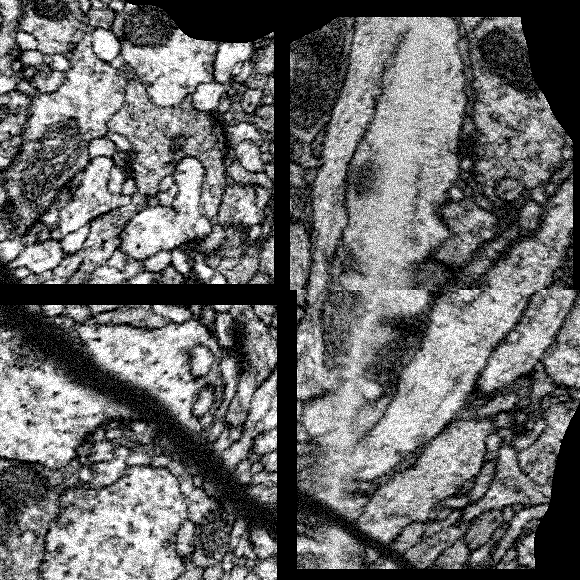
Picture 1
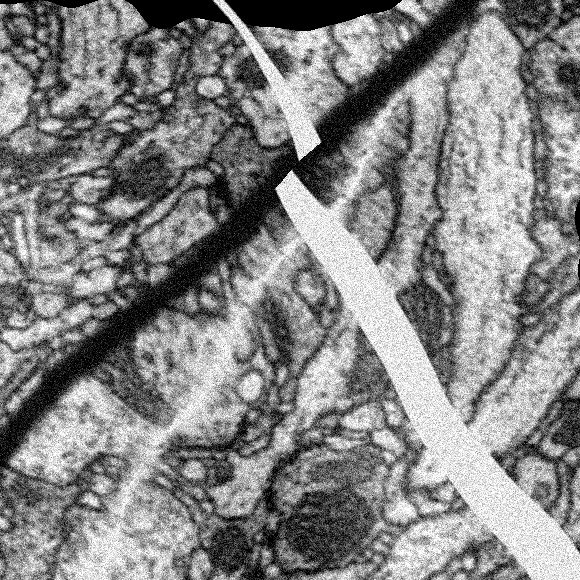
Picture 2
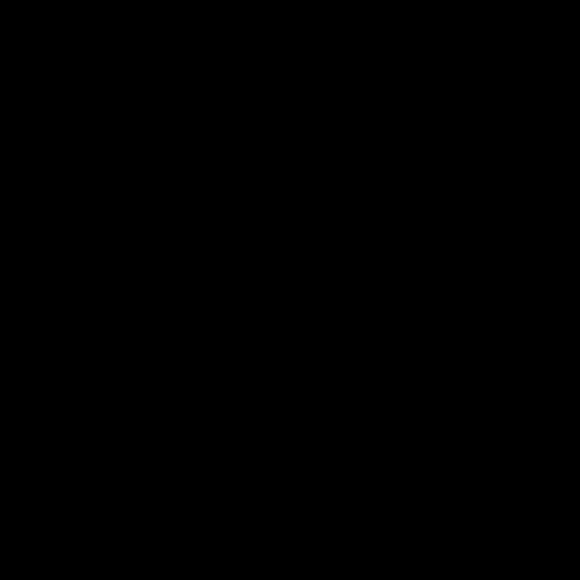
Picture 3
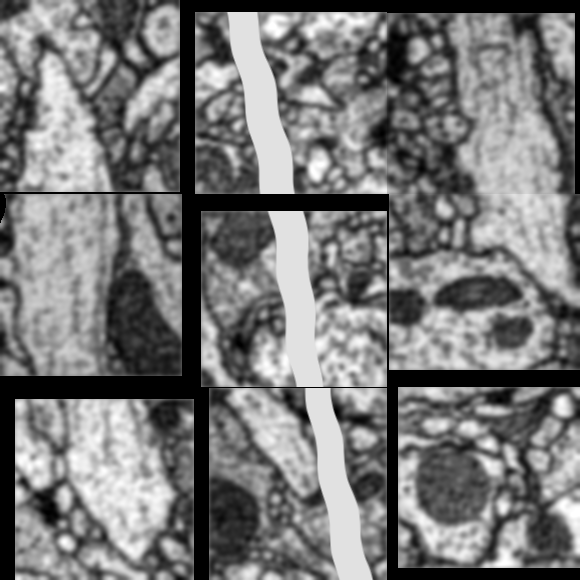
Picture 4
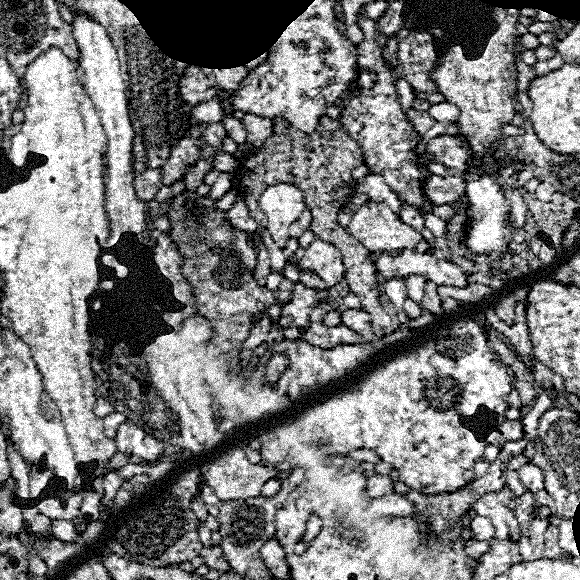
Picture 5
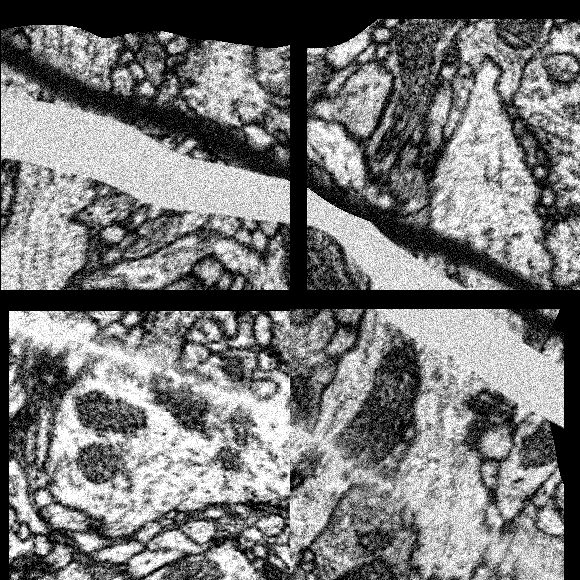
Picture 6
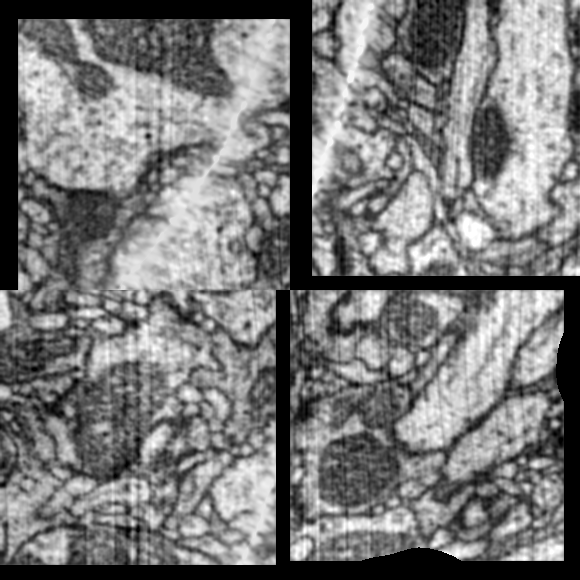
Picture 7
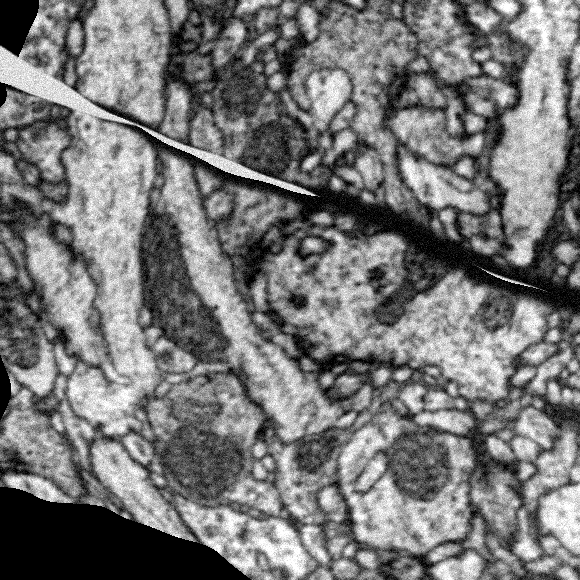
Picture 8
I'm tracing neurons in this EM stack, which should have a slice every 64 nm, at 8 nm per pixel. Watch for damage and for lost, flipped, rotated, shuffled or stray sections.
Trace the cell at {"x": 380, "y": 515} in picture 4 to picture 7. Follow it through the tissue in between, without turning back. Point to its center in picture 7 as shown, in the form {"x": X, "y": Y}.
{"x": 280, "y": 235}

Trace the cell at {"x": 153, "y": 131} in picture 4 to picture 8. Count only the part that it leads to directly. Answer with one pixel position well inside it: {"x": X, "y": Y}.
{"x": 230, "y": 40}

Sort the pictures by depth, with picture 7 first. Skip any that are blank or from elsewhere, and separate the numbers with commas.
7, 1, 2, 5, 8, 6, 4

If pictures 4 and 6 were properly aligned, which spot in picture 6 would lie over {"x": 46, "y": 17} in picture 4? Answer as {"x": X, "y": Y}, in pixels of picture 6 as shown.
{"x": 482, "y": 54}

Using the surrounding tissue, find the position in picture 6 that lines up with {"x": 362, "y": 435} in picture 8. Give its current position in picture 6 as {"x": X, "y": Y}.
{"x": 247, "y": 566}

